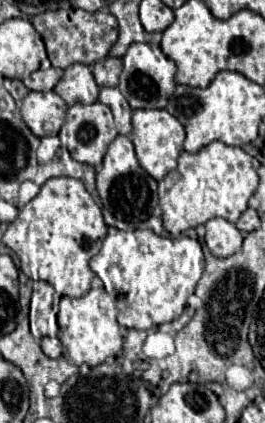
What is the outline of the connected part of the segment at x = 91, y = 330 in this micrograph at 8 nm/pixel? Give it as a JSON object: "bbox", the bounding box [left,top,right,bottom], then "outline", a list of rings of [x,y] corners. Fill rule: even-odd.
{"bbox":[58,251,122,367],"outline":[[[98,251],[98,255],[94,255],[90,259],[90,267],[96,273],[90,291],[86,295],[78,297],[78,299],[72,299],[72,297],[62,297],[60,299],[60,311],[58,311],[58,327],[60,330],[58,337],[62,341],[63,356],[70,363],[74,363],[74,365],[86,363],[90,367],[96,367],[96,365],[104,363],[108,357],[114,357],[122,351],[122,331],[120,331],[120,325],[116,321],[118,309],[114,305],[114,301],[116,301],[114,283],[112,283],[114,265],[110,265],[108,257]]]}

